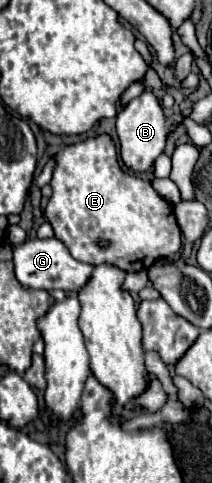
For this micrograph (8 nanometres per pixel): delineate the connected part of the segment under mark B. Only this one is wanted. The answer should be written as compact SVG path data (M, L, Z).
M144 89L138 97L134 97L126 109L122 109L118 113L118 121L116 121L116 129L118 129L118 137L120 137L120 155L122 161L134 169L134 171L148 171L152 167L152 163L156 161L156 157L164 151L166 145L166 119L164 119L164 111L160 105L160 99L154 95L154 91Z

